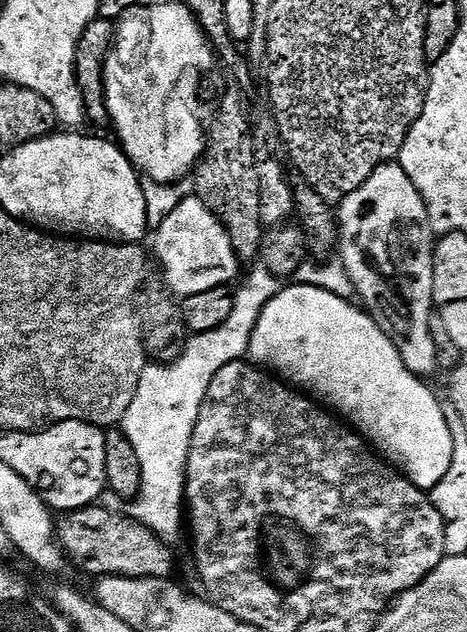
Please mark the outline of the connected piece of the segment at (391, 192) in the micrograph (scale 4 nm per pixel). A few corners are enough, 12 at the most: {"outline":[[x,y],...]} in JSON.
{"outline":[[384,163],[339,203],[338,255],[406,369],[437,374],[434,232]]}

